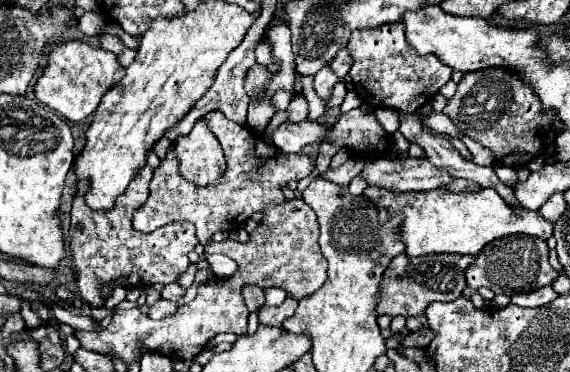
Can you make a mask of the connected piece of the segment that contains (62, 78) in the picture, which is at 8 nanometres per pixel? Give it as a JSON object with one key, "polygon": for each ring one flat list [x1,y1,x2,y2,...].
{"polygon":[[68,40,52,46,48,52,48,62,42,70,42,76,34,84,34,96,38,102,64,116,68,122,80,122,98,108,102,94,110,90,114,82,122,80,122,74,124,68,108,50,92,48,80,40]]}

